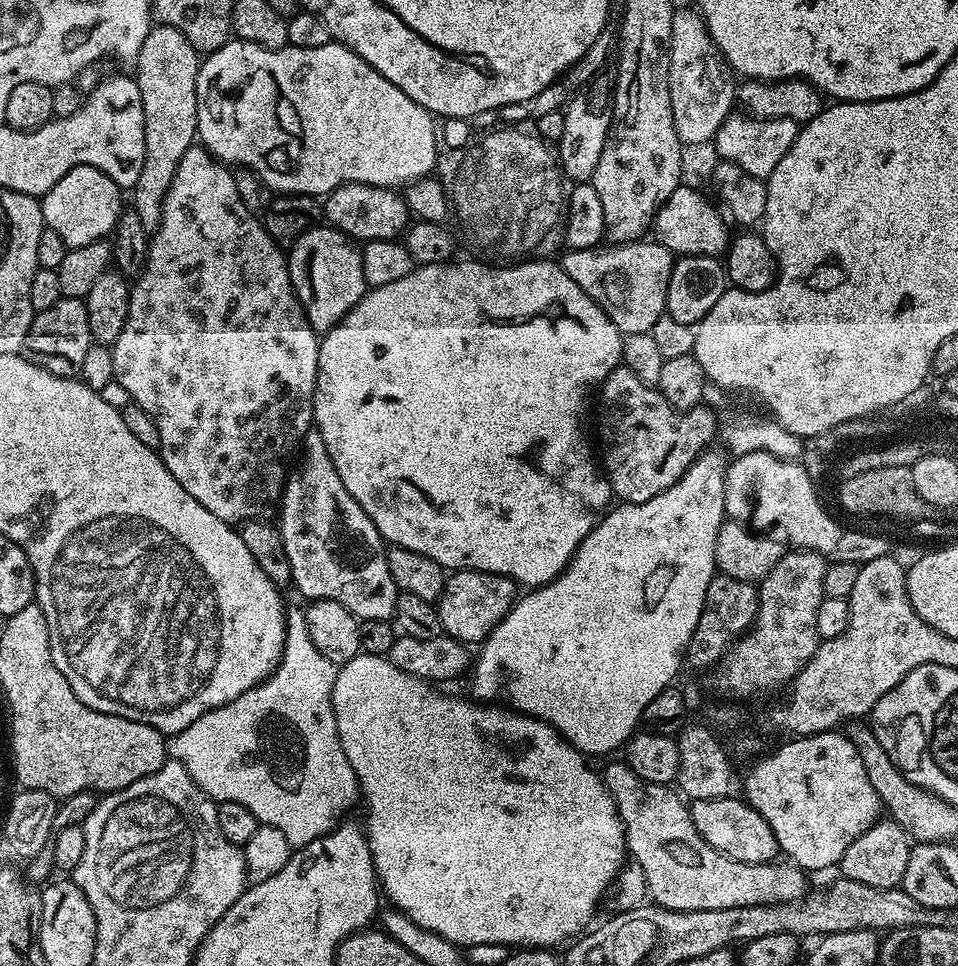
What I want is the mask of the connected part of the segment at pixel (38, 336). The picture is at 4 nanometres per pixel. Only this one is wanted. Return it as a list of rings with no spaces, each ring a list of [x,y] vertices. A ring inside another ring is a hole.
[[[61,298],[50,306],[50,310],[35,313],[30,322],[30,330],[24,339],[24,348],[33,364],[65,378],[79,377],[82,362],[94,345],[90,334],[90,318],[86,318],[83,299]]]

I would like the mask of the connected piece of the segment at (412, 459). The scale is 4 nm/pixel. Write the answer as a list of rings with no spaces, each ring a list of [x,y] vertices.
[[[445,262],[445,263],[443,263],[443,264],[421,264],[421,265],[419,265],[419,266],[416,266],[416,267],[413,267],[413,269],[412,269],[412,272],[411,272],[411,273],[410,273],[410,274],[406,274],[406,278],[398,278],[398,282],[386,282],[386,286],[378,286],[378,287],[377,287],[377,288],[368,288],[368,289],[367,289],[367,291],[365,291],[365,293],[364,293],[364,296],[363,296],[363,297],[362,297],[362,298],[361,298],[361,299],[360,299],[360,300],[359,300],[359,302],[358,302],[358,303],[357,303],[357,304],[356,304],[356,305],[354,305],[354,306],[353,306],[353,307],[352,307],[352,309],[350,309],[350,310],[349,310],[349,312],[348,312],[348,313],[346,313],[346,315],[345,315],[345,316],[343,316],[343,317],[342,317],[342,319],[341,319],[341,320],[340,320],[340,321],[338,321],[338,323],[336,323],[336,325],[334,325],[334,326],[333,326],[333,328],[331,328],[331,330],[330,330],[330,331],[328,331],[328,332],[325,332],[325,333],[323,333],[323,336],[322,336],[322,339],[321,339],[321,340],[320,340],[320,353],[319,353],[319,354],[318,354],[318,374],[317,374],[317,375],[316,375],[316,393],[315,393],[315,394],[314,394],[314,398],[313,398],[313,399],[312,399],[312,418],[313,418],[313,421],[314,421],[314,428],[315,428],[315,431],[317,431],[317,432],[319,432],[319,434],[320,434],[320,437],[321,437],[321,438],[322,438],[322,442],[323,442],[323,443],[324,443],[324,445],[325,445],[325,446],[326,446],[326,454],[330,454],[330,462],[334,462],[334,470],[338,470],[338,478],[342,478],[342,486],[346,486],[346,491],[347,491],[347,492],[348,492],[348,493],[349,493],[349,494],[350,494],[350,498],[354,498],[354,502],[358,502],[358,506],[362,506],[362,510],[363,510],[363,511],[364,511],[364,513],[365,513],[365,514],[366,514],[366,518],[370,518],[370,522],[374,522],[374,526],[375,526],[375,527],[376,527],[376,528],[377,528],[377,529],[378,529],[378,530],[379,530],[379,532],[380,532],[380,535],[381,535],[381,536],[383,536],[383,537],[384,537],[384,539],[385,539],[385,541],[387,541],[387,543],[388,543],[388,544],[389,544],[389,545],[392,545],[392,546],[395,546],[395,547],[397,547],[397,548],[405,548],[405,549],[406,549],[406,550],[414,550],[414,551],[415,551],[415,552],[417,552],[417,553],[418,553],[418,554],[422,554],[422,555],[423,555],[423,556],[425,556],[425,557],[426,557],[426,558],[434,558],[434,562],[438,562],[438,563],[439,563],[439,564],[441,564],[441,565],[442,565],[442,567],[444,567],[444,569],[445,569],[445,570],[471,570],[471,571],[473,571],[473,572],[489,572],[489,573],[490,573],[490,574],[498,574],[498,575],[499,575],[499,576],[508,576],[508,577],[509,577],[509,578],[511,578],[511,579],[512,579],[512,580],[515,580],[515,581],[516,581],[516,583],[517,583],[517,585],[520,585],[520,586],[524,586],[524,584],[528,584],[528,585],[527,585],[527,587],[528,587],[528,588],[529,588],[529,589],[533,589],[533,588],[538,588],[538,587],[540,587],[540,585],[542,585],[542,584],[548,584],[548,583],[550,583],[550,582],[551,582],[551,580],[555,580],[555,579],[556,579],[556,577],[557,577],[557,576],[559,576],[559,575],[560,575],[560,573],[561,573],[561,572],[563,572],[563,570],[564,570],[564,568],[565,568],[565,566],[566,566],[566,565],[568,565],[568,563],[570,563],[570,561],[571,561],[571,560],[572,560],[572,555],[574,555],[574,553],[575,553],[575,552],[576,552],[576,547],[578,547],[578,546],[579,546],[579,544],[580,544],[580,543],[582,543],[582,542],[583,542],[583,540],[585,540],[585,539],[586,539],[586,538],[587,538],[587,536],[588,536],[588,535],[589,535],[589,534],[590,534],[590,533],[592,533],[592,530],[593,530],[593,528],[595,528],[595,527],[596,527],[596,525],[597,525],[597,523],[598,523],[598,517],[599,517],[599,516],[600,516],[600,515],[601,515],[601,513],[603,513],[603,512],[604,512],[604,511],[605,511],[605,509],[607,509],[607,508],[608,508],[608,507],[609,507],[609,505],[611,505],[611,504],[612,504],[612,503],[613,503],[613,500],[614,500],[614,497],[613,497],[613,494],[612,494],[612,487],[610,487],[610,485],[608,485],[608,478],[607,478],[607,476],[605,476],[605,475],[604,475],[604,473],[603,473],[603,471],[601,471],[601,469],[600,469],[600,468],[599,468],[599,467],[598,467],[598,460],[597,460],[597,457],[596,457],[596,456],[595,456],[595,455],[594,455],[594,444],[593,444],[593,441],[592,441],[592,444],[591,444],[591,442],[590,442],[590,441],[588,441],[588,432],[587,432],[587,430],[586,430],[586,429],[584,429],[584,415],[586,415],[586,414],[587,414],[587,412],[588,412],[588,395],[590,395],[590,394],[591,394],[591,392],[592,392],[592,395],[593,395],[593,392],[594,392],[594,390],[596,390],[596,389],[599,389],[599,387],[600,387],[600,385],[601,385],[601,384],[603,384],[603,382],[604,382],[604,379],[606,379],[606,378],[607,378],[607,377],[608,377],[608,376],[609,376],[609,375],[610,375],[610,374],[611,374],[611,373],[612,373],[612,371],[614,371],[614,369],[615,369],[615,368],[618,368],[618,367],[621,367],[621,364],[622,364],[622,359],[621,359],[621,356],[622,356],[622,354],[623,354],[623,344],[624,344],[624,336],[623,336],[623,335],[622,335],[622,334],[621,334],[621,333],[620,333],[620,331],[618,331],[618,330],[617,330],[617,328],[616,328],[616,327],[615,327],[615,326],[614,326],[614,322],[610,322],[610,318],[609,318],[609,317],[608,317],[608,316],[607,316],[607,315],[606,315],[606,313],[604,313],[604,311],[603,311],[603,310],[602,310],[602,309],[600,309],[600,307],[598,307],[598,306],[597,306],[597,304],[596,304],[596,303],[594,303],[594,301],[593,301],[593,300],[592,300],[592,299],[590,299],[590,297],[588,297],[588,296],[587,296],[587,295],[586,295],[586,293],[584,293],[584,292],[583,292],[583,291],[582,291],[582,289],[580,289],[580,287],[579,287],[579,286],[578,286],[578,282],[574,282],[574,281],[573,281],[573,280],[572,280],[572,279],[571,279],[571,278],[570,278],[570,277],[568,277],[568,275],[566,275],[566,274],[565,274],[565,272],[564,272],[564,269],[563,269],[563,267],[561,267],[561,265],[560,265],[560,264],[559,264],[559,263],[556,263],[556,264],[524,264],[524,263],[528,263],[528,262],[516,262],[516,263],[513,263],[513,264],[512,264],[512,265],[511,265],[511,266],[504,266],[504,267],[508,267],[508,268],[491,268],[491,266],[490,266],[490,265],[488,265],[488,264],[456,264],[456,263],[457,263],[457,262]]]

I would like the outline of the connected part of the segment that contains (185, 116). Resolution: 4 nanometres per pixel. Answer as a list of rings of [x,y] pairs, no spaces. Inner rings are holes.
[[[157,23],[149,28],[134,67],[134,79],[142,94],[146,154],[142,162],[142,174],[138,174],[136,187],[130,192],[131,207],[138,214],[144,229],[151,234],[160,226],[164,199],[170,190],[170,182],[174,182],[182,154],[193,147],[198,136],[198,117],[202,104],[196,101],[196,83],[202,77],[202,56],[186,38],[186,34],[168,24]]]

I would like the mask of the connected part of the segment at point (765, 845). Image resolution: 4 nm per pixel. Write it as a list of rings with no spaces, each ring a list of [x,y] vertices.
[[[731,795],[718,797],[716,800],[693,800],[690,804],[692,821],[696,833],[704,839],[714,850],[734,858],[738,862],[747,864],[771,864],[777,859],[780,847],[774,838],[774,830],[748,805],[747,800],[737,798],[732,800]]]

